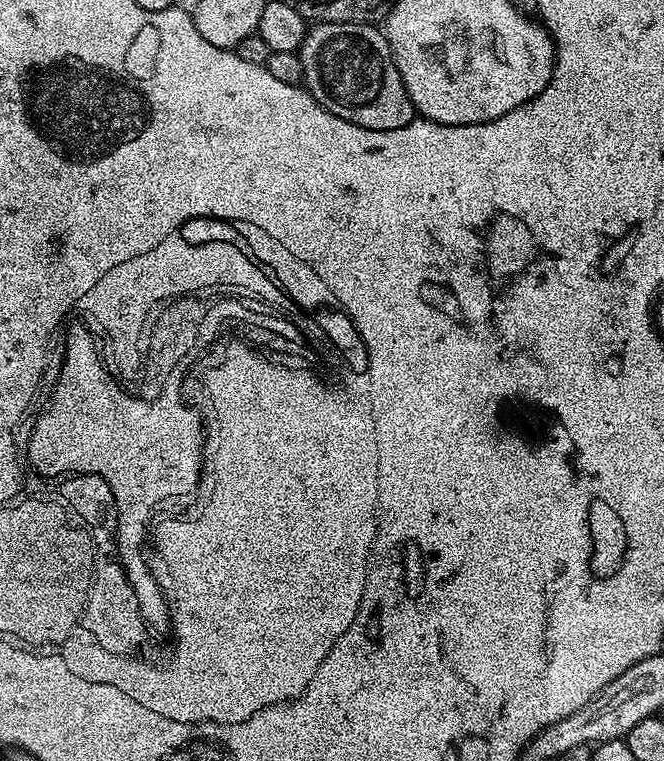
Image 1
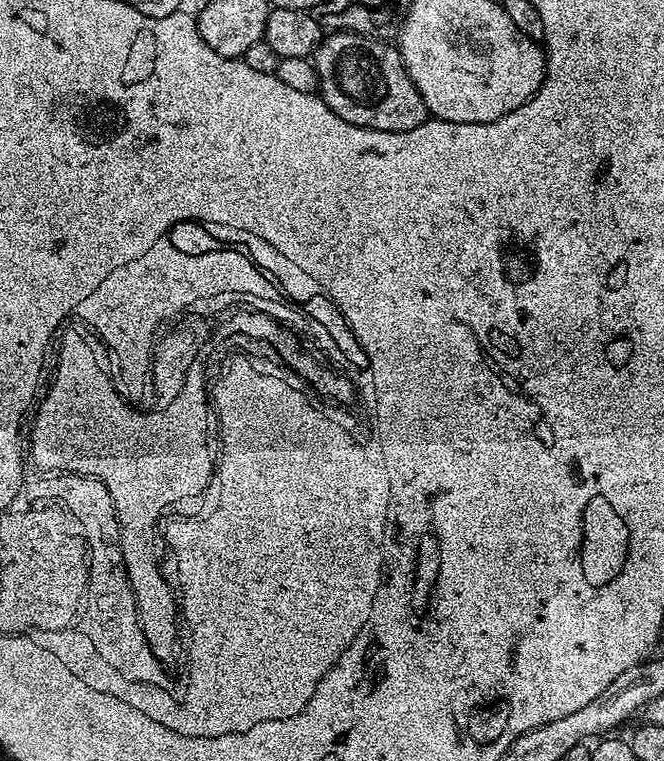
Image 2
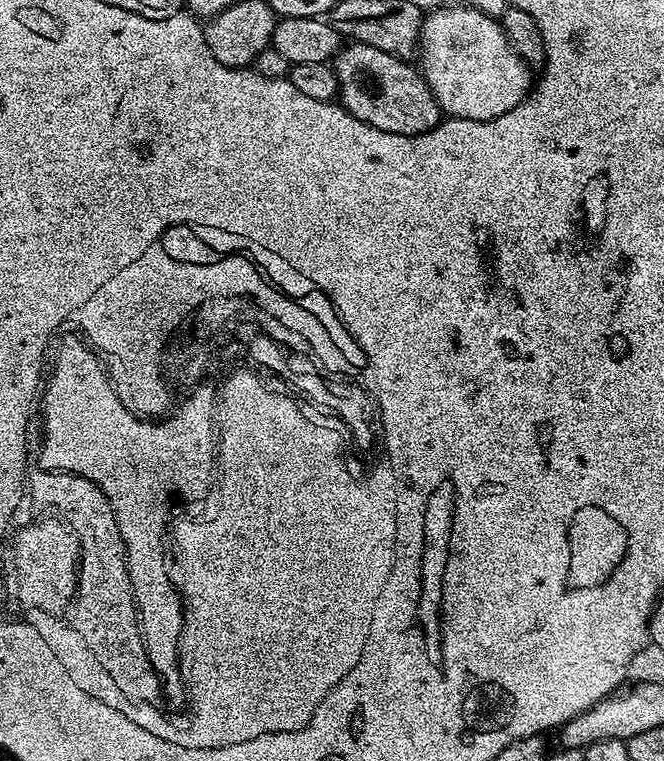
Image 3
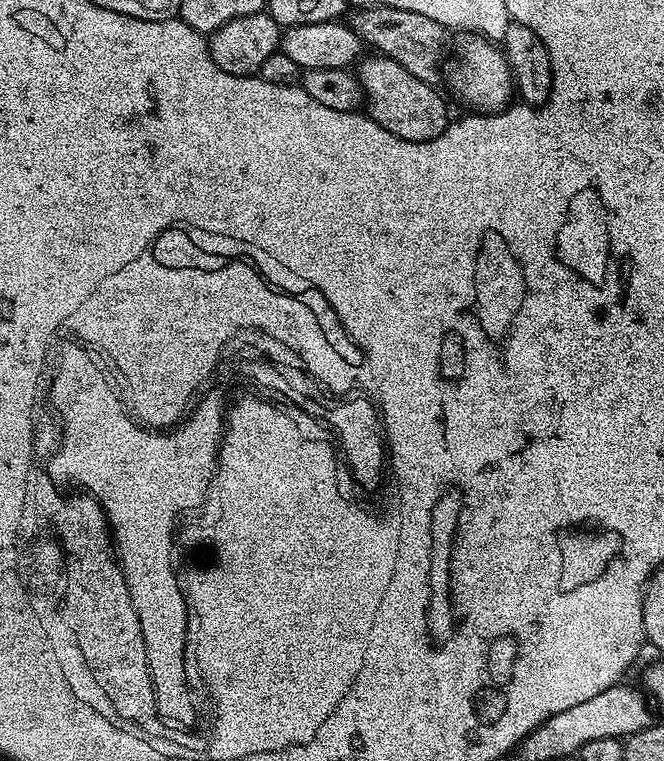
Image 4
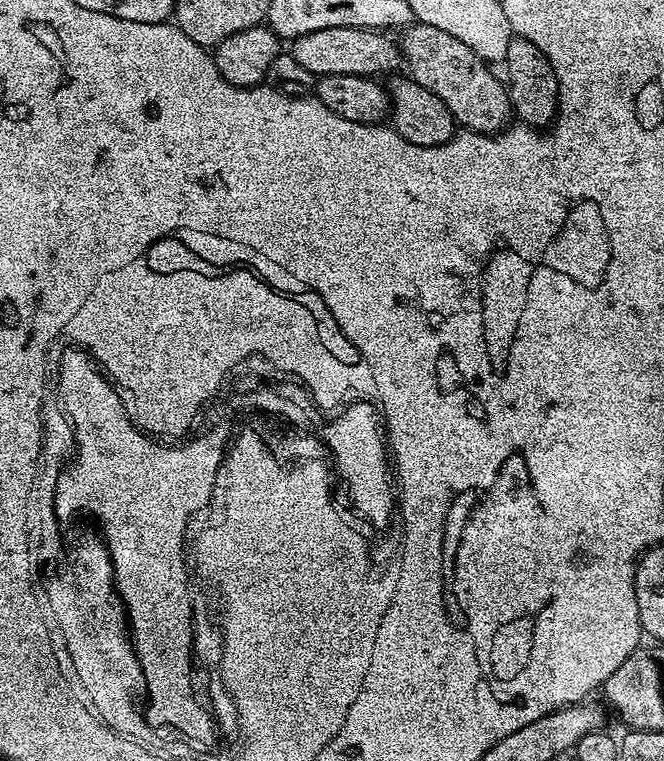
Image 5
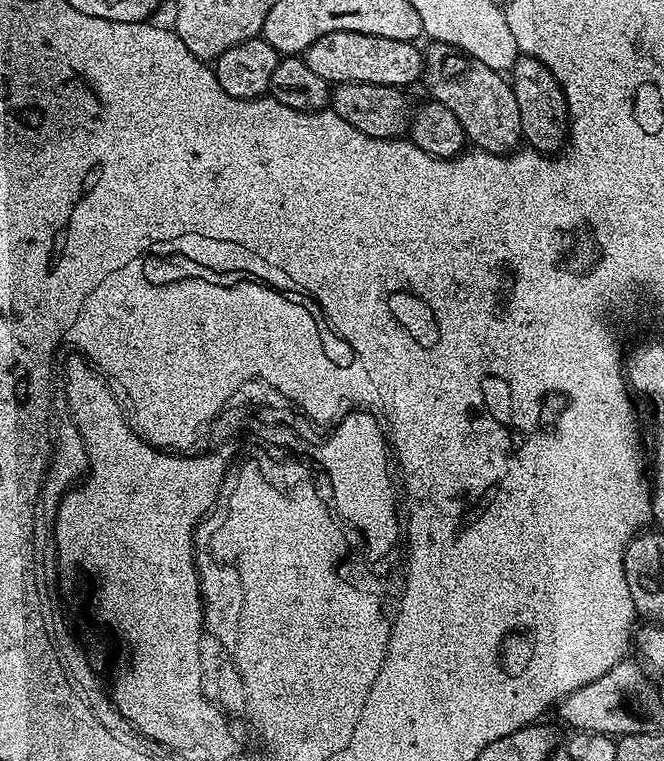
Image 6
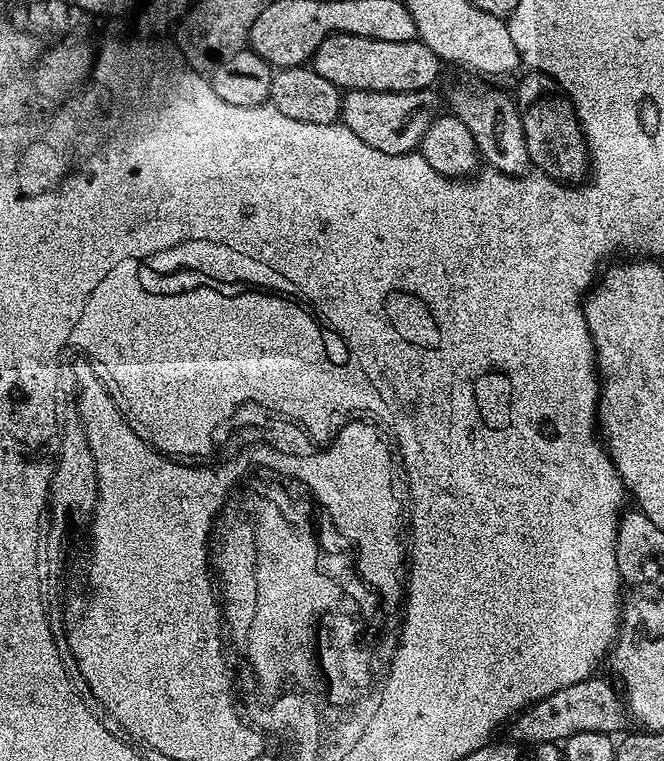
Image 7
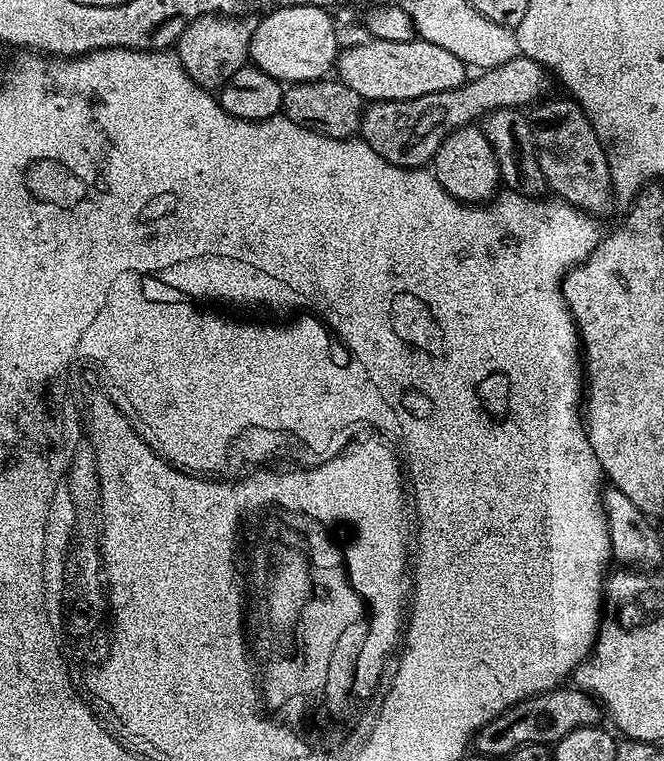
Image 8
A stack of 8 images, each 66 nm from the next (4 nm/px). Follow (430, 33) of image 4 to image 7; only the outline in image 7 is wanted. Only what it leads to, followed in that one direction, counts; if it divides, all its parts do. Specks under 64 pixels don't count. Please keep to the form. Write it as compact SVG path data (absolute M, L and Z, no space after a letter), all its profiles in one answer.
M456 84L446 94L446 104L451 115L466 122L474 142L478 146L483 163L489 169L507 176L527 176L533 167L526 148L526 135L520 117L519 106L511 95L488 84Z

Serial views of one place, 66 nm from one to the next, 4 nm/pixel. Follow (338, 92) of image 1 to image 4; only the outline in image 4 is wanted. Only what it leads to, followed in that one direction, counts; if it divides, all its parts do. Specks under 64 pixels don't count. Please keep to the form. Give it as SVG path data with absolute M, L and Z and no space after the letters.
M368 55L358 64L358 79L363 89L362 104L366 115L378 122L378 126L390 130L390 134L406 138L410 142L426 142L438 138L438 134L442 134L450 123L450 115L448 116L448 104L435 92L437 89L422 82L422 78L414 78L406 66L398 66L398 62L389 56Z

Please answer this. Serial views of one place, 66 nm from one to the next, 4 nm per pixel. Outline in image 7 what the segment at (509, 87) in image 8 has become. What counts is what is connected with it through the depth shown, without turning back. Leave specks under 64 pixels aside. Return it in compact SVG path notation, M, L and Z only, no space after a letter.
M435 89L422 91L347 91L343 95L341 123L345 124L362 142L384 154L404 154L415 151L426 134L426 130L433 124L442 110L442 98L435 93Z

